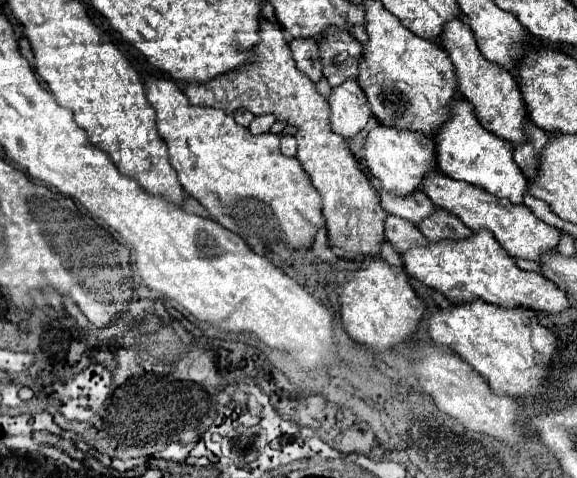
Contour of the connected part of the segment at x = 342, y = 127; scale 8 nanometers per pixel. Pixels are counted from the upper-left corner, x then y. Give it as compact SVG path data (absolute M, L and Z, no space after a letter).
M352 79L332 89L328 103L330 103L332 129L346 139L358 135L372 119L368 99L364 91L358 87L358 83Z

